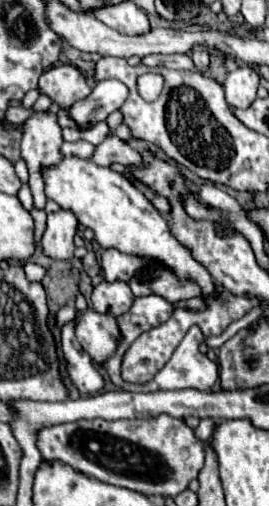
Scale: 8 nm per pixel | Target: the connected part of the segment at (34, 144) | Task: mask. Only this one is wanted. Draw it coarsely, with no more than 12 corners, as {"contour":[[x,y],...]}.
{"contour":[[55,112],[25,120],[21,156],[37,208],[45,208],[43,168],[63,160]]}

